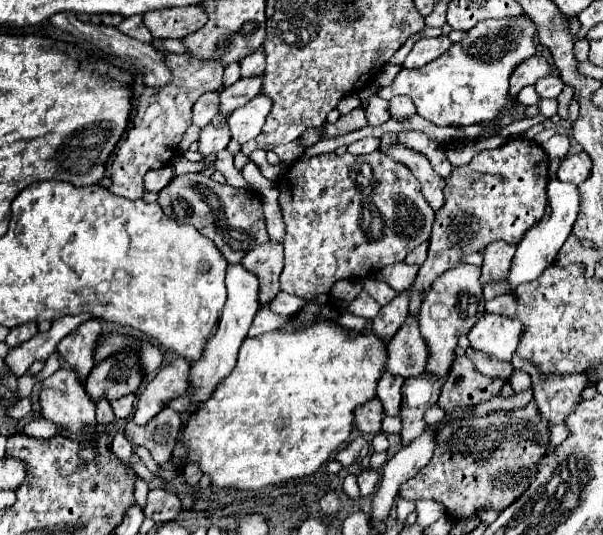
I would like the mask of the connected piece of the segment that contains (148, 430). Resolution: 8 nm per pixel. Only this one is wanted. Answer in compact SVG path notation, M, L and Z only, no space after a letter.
M165 407L157 417L153 417L143 427L129 421L125 427L125 435L131 443L147 447L155 463L163 465L171 459L171 453L177 441L177 427L181 427L179 413L173 411L171 407Z

